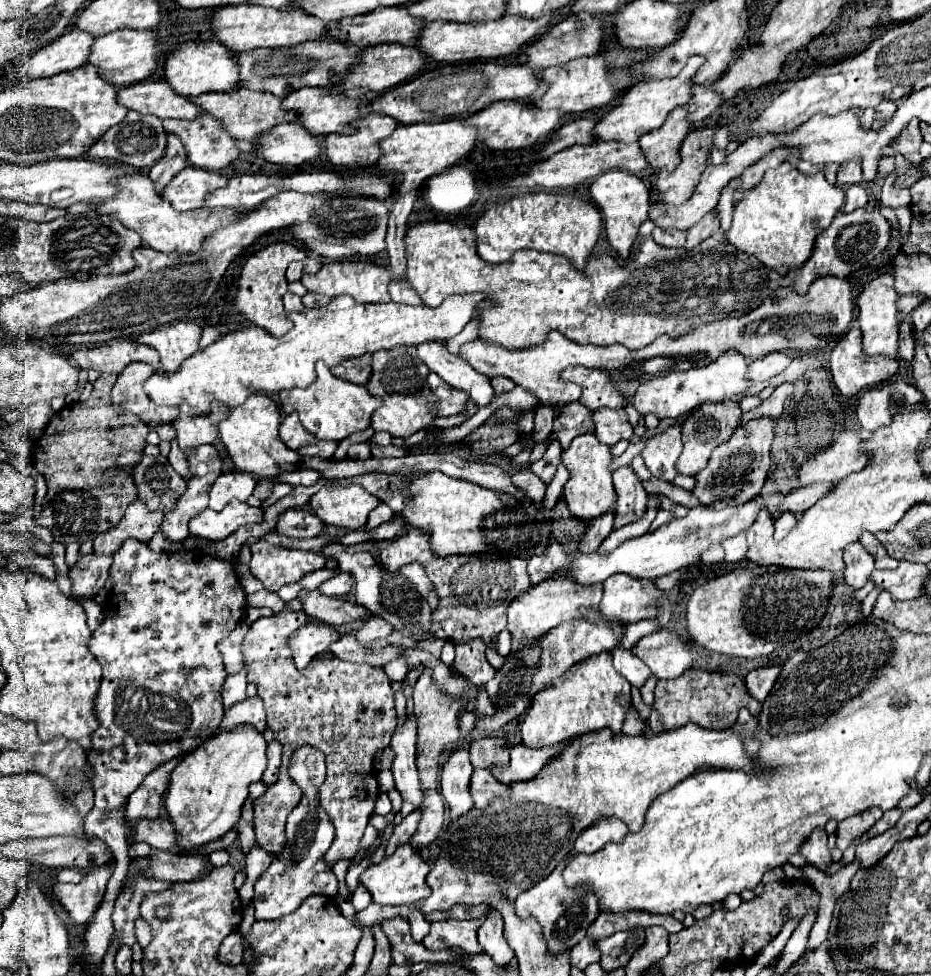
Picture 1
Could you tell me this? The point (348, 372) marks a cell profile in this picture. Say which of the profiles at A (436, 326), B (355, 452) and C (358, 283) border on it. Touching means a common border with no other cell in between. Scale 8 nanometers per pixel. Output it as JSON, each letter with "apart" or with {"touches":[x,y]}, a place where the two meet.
{"A":{"touches":[350,357]},"B":"apart","C":"apart"}

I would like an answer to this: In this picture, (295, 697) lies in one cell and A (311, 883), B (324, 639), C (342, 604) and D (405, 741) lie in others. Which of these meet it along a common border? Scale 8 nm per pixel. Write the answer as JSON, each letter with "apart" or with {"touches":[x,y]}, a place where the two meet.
{"A":{"touches":[334,834]},"B":{"touches":[290,649]},"C":{"touches":[306,613]},"D":{"touches":[392,734]}}

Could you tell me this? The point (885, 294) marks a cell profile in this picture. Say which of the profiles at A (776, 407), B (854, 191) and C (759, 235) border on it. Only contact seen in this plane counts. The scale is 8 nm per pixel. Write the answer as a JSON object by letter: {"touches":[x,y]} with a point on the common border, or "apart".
{"A":"apart","B":"apart","C":"apart"}

